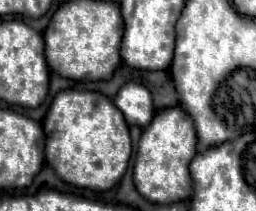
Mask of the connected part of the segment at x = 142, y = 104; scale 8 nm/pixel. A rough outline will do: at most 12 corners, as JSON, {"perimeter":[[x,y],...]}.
{"perimeter":[[136,82],[124,84],[114,104],[130,126],[154,118],[152,94]]}

